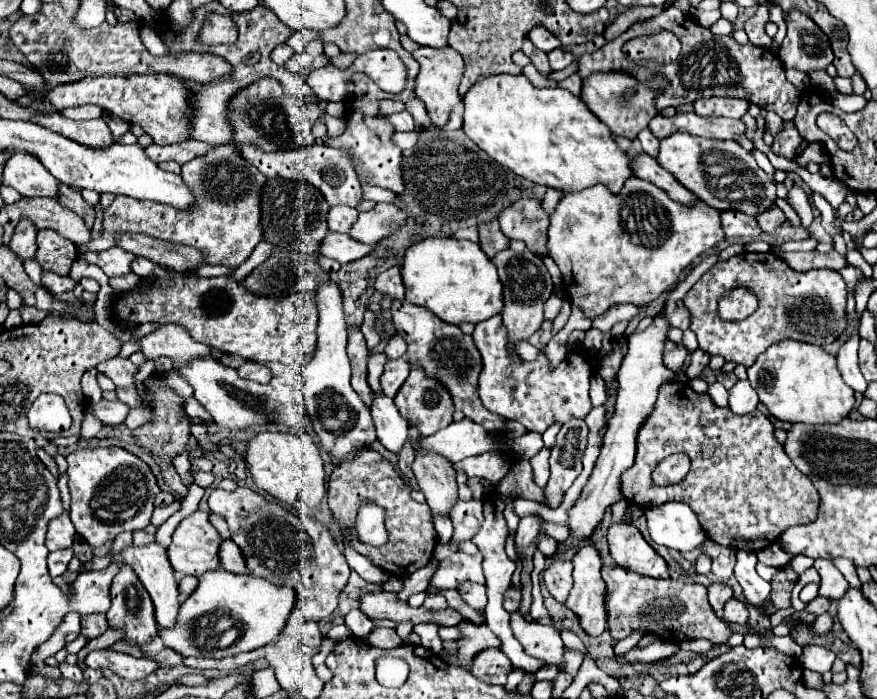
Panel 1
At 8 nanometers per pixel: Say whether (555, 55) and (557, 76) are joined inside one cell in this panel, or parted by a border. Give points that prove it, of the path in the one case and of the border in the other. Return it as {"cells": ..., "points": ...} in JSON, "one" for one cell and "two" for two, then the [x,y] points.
{"cells":"two","points":[[551,71],[561,71],[577,60]]}

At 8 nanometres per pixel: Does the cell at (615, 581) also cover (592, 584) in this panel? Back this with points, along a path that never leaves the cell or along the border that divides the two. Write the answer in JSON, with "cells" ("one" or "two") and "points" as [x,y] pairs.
{"cells":"two","points":[[604,562],[603,568],[601,569],[601,575],[604,579],[604,582],[606,583],[607,594],[605,599],[605,605],[607,612],[607,626]]}

